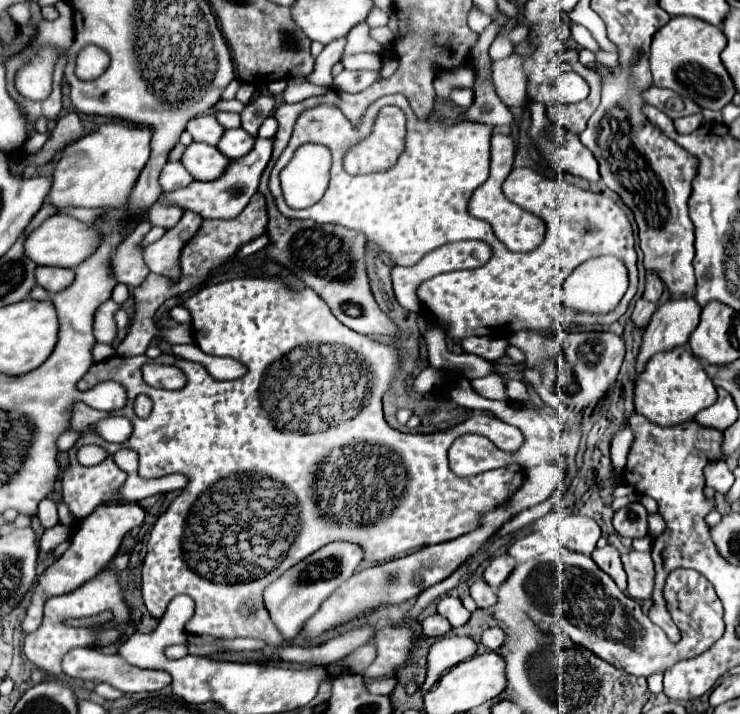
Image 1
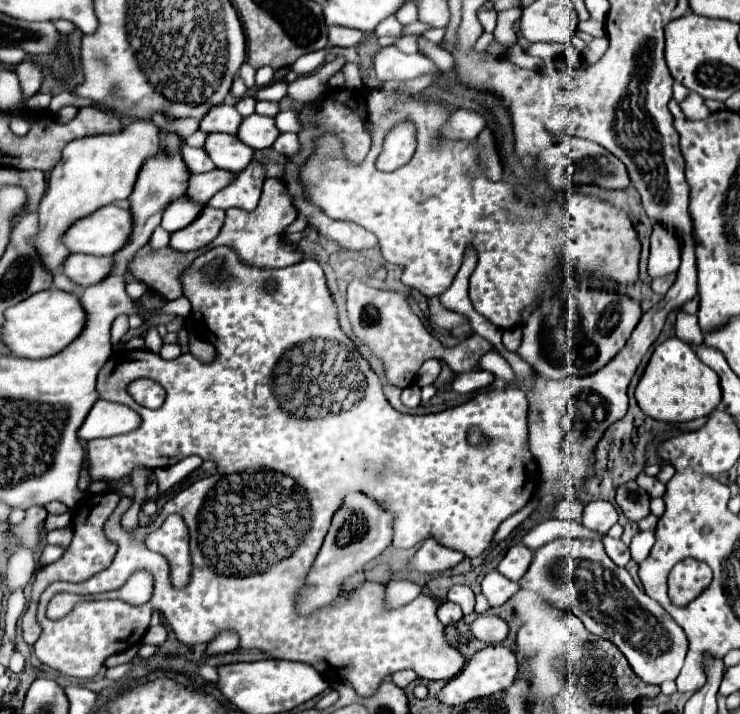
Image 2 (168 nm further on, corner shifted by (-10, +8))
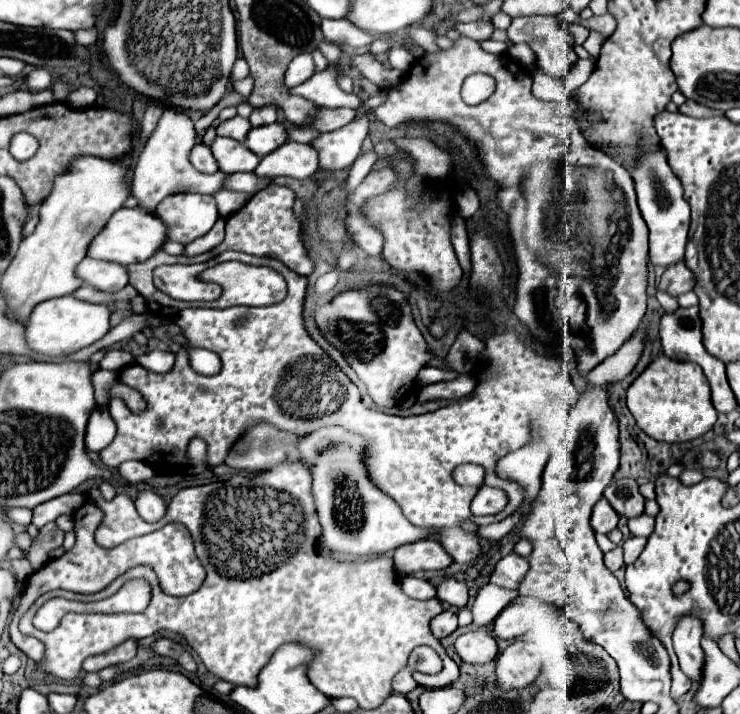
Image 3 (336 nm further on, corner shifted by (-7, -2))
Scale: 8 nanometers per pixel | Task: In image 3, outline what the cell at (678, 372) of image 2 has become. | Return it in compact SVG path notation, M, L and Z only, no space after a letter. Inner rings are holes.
M660 354L654 362L650 362L650 366L632 382L632 386L628 388L628 410L632 412L632 416L636 418L636 424L654 440L662 440L662 442L688 442L694 440L702 434L706 434L714 422L716 422L716 410L712 406L710 400L710 386L708 380L702 372L702 368L694 362L680 362L680 360L672 360L664 354Z

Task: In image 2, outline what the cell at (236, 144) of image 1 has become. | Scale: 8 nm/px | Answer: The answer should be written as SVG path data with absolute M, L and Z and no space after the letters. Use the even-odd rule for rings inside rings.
M251 114L251 116L243 118L239 132L237 132L237 136L243 142L247 142L247 146L251 146L255 150L257 148L269 148L279 134L281 132L275 126L275 118L259 116L259 114Z

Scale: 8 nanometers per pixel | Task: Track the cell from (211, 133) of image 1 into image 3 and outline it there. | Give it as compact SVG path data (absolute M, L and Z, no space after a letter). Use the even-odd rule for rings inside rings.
M234 116L232 120L226 120L226 122L220 122L220 126L216 128L216 134L218 136L228 136L228 138L234 138L238 142L244 142L248 130L250 130L250 122L246 118L240 118L240 116Z

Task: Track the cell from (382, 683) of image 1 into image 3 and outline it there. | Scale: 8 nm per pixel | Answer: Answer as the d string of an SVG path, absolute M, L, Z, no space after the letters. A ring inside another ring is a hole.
M402 670L402 672L398 672L396 676L394 676L394 682L392 682L392 688L394 688L394 692L396 694L408 694L410 690L414 690L418 684L416 684L416 680L412 678L412 670Z

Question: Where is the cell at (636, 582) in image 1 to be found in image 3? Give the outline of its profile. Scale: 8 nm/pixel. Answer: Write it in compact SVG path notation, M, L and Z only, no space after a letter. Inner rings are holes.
M630 538L630 540L626 540L624 542L624 562L626 564L634 564L636 560L638 560L638 556L640 556L640 552L644 550L644 546L646 546L646 538Z

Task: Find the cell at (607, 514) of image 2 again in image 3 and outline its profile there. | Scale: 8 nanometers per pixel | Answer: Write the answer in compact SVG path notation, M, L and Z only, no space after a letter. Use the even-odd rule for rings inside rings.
M600 498L596 502L596 506L592 508L592 518L590 518L590 526L594 532L602 532L602 534L608 534L616 528L620 516L616 514L616 510L608 504L606 498Z

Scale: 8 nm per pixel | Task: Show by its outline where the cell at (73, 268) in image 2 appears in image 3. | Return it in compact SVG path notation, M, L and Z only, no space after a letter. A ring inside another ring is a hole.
M84 258L78 264L76 276L84 280L84 284L100 292L120 292L128 284L128 274L124 266L108 264L108 262L92 260L92 258Z

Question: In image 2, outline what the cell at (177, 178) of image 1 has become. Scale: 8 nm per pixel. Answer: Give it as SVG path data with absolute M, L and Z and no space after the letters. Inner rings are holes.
M183 146L181 148L181 154L183 154L183 160L185 164L189 166L189 170L193 174L199 174L199 172L211 172L215 168L215 164L211 162L209 154L205 152L205 148L193 148L193 146Z

